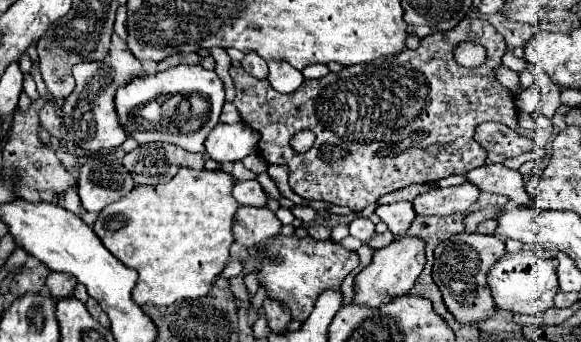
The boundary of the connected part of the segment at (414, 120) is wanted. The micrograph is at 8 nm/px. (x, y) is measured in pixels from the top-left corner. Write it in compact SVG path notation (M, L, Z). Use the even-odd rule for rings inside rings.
M463 18L453 30L449 30L449 32L437 32L437 34L433 34L433 36L429 36L429 38L423 38L417 50L403 50L401 54L385 56L385 58L381 58L381 60L377 60L377 62L371 62L371 64L347 66L347 68L343 68L339 74L329 72L325 78L319 78L319 80L305 80L305 82L293 92L293 96L291 96L291 94L277 94L277 92L269 86L267 80L257 80L257 78L253 78L253 76L249 76L243 68L231 68L229 74L231 74L231 78L233 78L233 82L235 82L235 92L237 92L233 104L237 106L237 110L239 110L239 114L241 114L241 120L243 120L245 124L249 124L253 130L259 132L259 136L261 136L261 140L259 140L259 154L265 158L265 162L267 162L267 164L287 164L287 166L289 166L289 186L291 186L291 190L293 190L297 196L301 196L301 198L305 198L305 200L323 200L323 202L329 202L329 204L349 206L351 210L361 212L365 206L375 204L383 194L395 192L395 190L405 188L405 186L409 186L409 184L417 184L417 182L419 182L419 184L437 182L437 180L447 178L447 176L451 176L451 174L467 174L469 170L483 166L485 160L487 160L487 152L473 140L473 132L475 132L475 128L477 128L481 122L487 122L487 120L501 122L501 124L513 128L517 134L523 134L523 136L527 134L527 130L523 130L523 128L517 124L517 110L515 110L515 102L513 102L515 96L513 96L507 88L503 88L501 82L495 78L495 68L499 68L501 56L505 54L505 50L507 50L507 48L505 48L505 40L501 38L501 34L497 34L497 30L495 30L489 22L485 22L485 20ZM459 42L475 42L475 44L481 44L481 46L487 50L485 62L483 62L479 68L473 68L473 70L459 66L459 64L455 62L455 58L453 58L453 50L457 48ZM301 130L311 130L311 132L315 132L317 138L315 138L315 144L311 146L309 152L305 152L305 154L295 154L295 152L291 150L291 146L289 146L289 140L291 140L293 134L297 134L297 132L301 132ZM433 144L439 144L439 146L441 146L441 150L437 150L437 154L429 154L429 152L427 152L427 148L433 146Z

